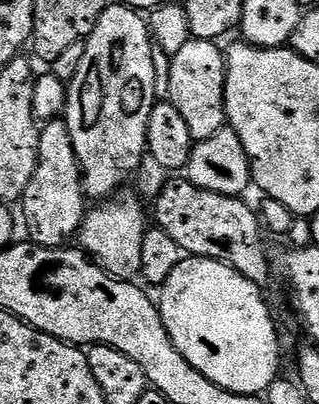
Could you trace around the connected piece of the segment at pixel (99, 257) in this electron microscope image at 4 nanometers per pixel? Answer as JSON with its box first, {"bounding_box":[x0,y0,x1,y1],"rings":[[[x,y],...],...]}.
{"bounding_box":[79,188,147,279],"rings":[[[121,188],[108,200],[86,213],[79,231],[79,246],[101,269],[113,278],[132,279],[139,271],[139,255],[147,229],[145,212],[136,189]]]}

